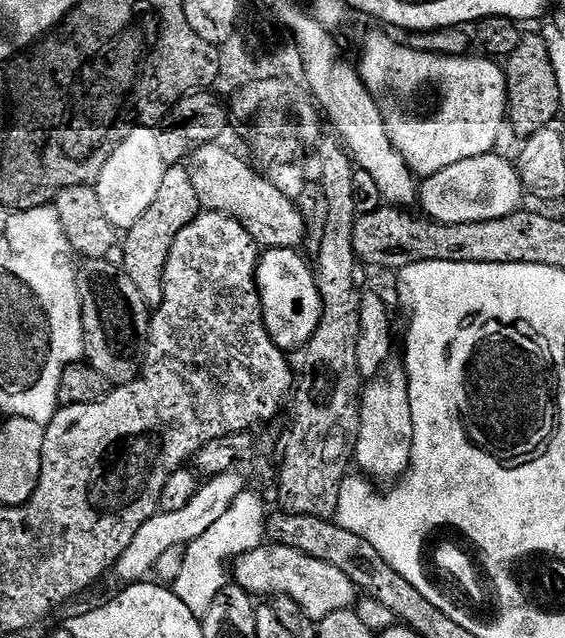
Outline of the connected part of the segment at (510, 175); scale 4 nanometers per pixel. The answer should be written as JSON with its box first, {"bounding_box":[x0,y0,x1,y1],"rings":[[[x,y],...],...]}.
{"bounding_box":[419,151,527,223],"rings":[[[494,151],[475,155],[475,159],[463,159],[463,163],[443,167],[443,171],[424,178],[419,187],[420,212],[439,223],[479,223],[487,219],[503,219],[518,212],[522,208],[521,200],[526,200],[527,194],[516,164],[499,154]]]}

